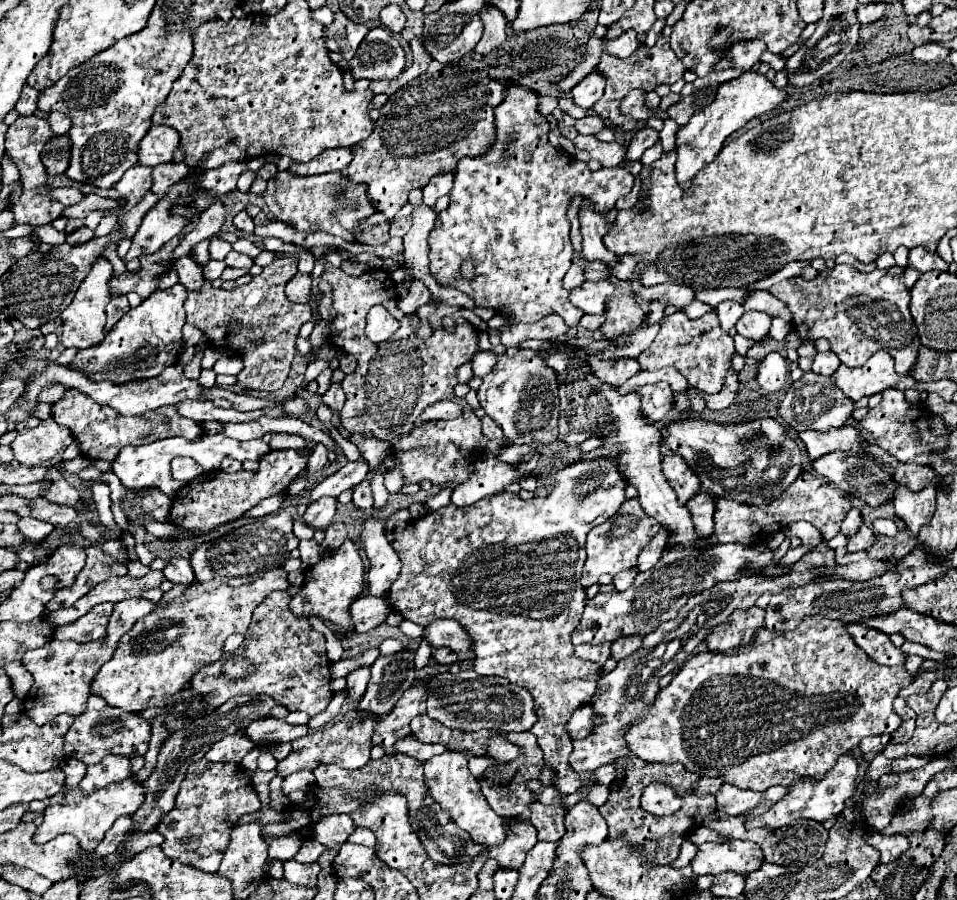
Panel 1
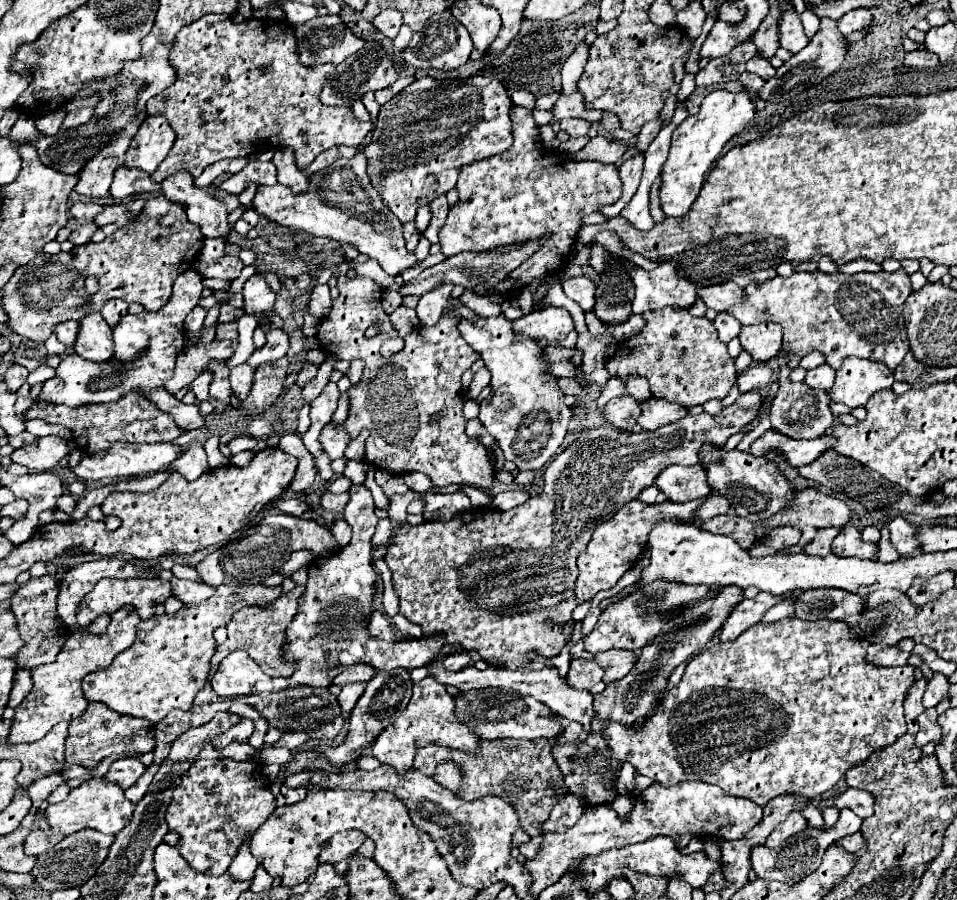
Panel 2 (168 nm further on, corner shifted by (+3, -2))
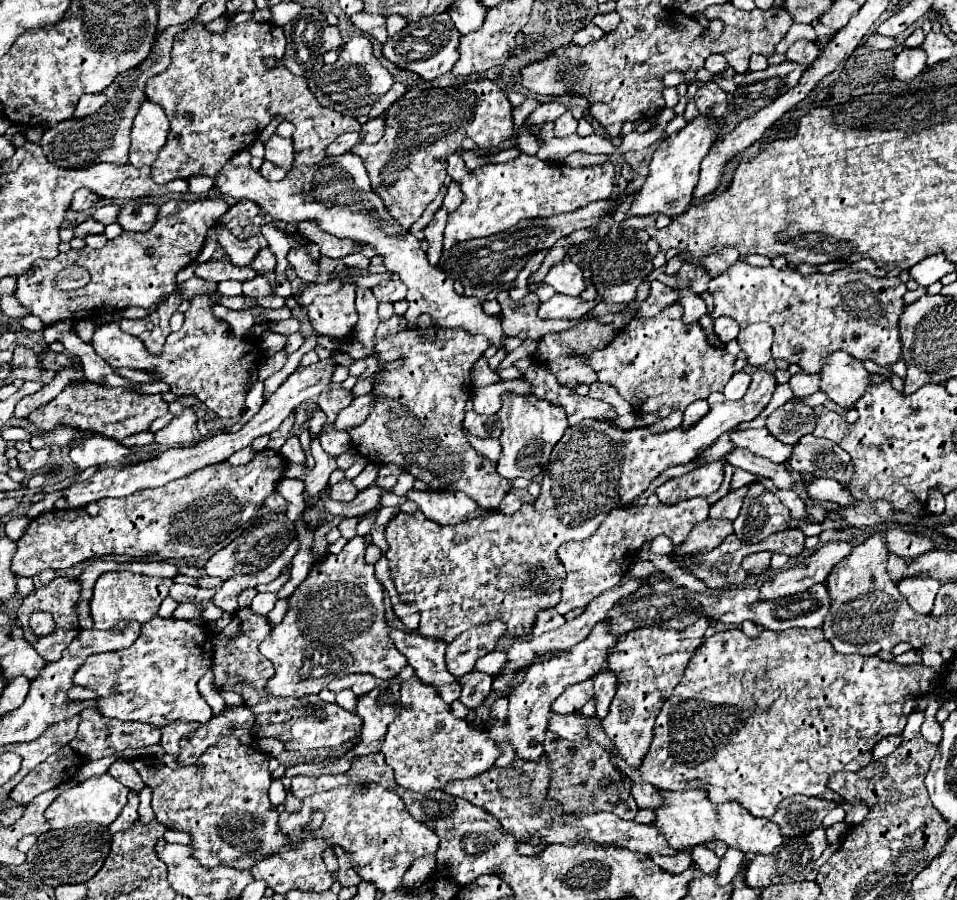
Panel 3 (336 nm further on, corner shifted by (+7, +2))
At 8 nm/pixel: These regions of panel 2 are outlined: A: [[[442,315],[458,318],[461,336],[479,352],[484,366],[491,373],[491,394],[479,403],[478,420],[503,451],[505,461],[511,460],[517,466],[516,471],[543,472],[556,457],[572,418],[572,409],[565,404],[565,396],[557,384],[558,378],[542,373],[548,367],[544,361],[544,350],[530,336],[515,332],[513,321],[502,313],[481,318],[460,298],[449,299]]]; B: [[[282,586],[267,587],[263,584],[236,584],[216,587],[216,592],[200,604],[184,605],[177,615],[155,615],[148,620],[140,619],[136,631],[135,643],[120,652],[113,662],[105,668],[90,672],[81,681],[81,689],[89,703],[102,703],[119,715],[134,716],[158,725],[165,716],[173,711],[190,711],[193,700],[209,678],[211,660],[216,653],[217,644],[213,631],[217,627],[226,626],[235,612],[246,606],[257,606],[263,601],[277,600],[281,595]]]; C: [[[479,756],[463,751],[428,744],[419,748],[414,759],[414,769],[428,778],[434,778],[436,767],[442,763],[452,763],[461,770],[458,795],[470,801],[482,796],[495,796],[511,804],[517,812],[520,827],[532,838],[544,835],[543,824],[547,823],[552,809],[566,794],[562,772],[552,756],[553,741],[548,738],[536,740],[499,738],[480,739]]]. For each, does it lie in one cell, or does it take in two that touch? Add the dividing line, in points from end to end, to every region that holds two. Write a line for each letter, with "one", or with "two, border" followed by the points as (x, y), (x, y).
A: one
B: one
C: one

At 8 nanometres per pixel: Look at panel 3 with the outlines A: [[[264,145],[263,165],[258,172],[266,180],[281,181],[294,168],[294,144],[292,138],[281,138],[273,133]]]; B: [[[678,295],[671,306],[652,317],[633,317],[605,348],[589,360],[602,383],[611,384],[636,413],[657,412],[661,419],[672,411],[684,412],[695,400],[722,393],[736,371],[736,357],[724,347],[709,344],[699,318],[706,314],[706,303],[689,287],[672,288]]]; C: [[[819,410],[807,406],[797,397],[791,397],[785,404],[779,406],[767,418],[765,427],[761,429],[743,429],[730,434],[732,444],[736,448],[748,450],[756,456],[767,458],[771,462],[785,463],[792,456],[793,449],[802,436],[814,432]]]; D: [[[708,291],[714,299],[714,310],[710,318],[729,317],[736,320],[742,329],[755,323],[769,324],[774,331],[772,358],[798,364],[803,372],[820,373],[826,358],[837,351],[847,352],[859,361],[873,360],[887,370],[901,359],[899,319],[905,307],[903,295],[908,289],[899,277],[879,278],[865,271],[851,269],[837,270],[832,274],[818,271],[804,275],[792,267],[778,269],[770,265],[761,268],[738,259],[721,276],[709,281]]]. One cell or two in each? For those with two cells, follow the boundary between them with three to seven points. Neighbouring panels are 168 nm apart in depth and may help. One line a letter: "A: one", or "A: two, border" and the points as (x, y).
A: two, border (264, 160), (271, 161), (287, 171)
B: two, border (675, 303), (681, 307), (681, 320), (684, 323), (697, 321)
C: two, border (765, 426), (772, 435), (781, 441), (794, 445)
D: one

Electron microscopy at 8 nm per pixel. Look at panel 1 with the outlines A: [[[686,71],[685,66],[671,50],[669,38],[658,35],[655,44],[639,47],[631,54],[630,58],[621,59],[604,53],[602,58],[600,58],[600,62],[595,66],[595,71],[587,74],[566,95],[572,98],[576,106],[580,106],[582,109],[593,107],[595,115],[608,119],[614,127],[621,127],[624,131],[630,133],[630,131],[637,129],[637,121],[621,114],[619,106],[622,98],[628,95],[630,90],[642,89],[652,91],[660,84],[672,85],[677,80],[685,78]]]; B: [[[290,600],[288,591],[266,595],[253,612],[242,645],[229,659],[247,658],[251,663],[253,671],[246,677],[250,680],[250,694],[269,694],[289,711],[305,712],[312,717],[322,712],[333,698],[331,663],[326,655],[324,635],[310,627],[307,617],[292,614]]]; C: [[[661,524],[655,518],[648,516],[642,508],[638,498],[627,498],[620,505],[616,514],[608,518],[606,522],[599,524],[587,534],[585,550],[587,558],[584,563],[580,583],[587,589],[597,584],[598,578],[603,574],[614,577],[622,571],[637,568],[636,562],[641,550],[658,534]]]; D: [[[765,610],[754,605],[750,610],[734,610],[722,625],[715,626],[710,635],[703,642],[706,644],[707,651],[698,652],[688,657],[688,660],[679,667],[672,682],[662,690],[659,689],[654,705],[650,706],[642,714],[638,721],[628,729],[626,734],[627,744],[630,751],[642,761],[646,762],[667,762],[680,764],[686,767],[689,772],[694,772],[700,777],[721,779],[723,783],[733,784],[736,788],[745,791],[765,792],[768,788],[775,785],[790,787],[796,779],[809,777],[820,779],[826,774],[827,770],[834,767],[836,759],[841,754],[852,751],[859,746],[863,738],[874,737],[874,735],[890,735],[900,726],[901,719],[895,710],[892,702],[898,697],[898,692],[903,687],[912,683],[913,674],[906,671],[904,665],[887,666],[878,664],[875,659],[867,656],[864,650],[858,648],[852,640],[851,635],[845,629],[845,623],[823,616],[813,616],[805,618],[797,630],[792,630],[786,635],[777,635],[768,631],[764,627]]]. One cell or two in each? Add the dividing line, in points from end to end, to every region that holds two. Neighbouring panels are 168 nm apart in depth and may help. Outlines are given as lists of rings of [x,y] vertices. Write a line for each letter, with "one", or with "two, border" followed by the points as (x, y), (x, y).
A: two, border (595, 71), (597, 70), (605, 77), (605, 84), (602, 95), (593, 106)
B: one
C: one
D: two, border (763, 627), (754, 634), (751, 642), (733, 653), (707, 651)

